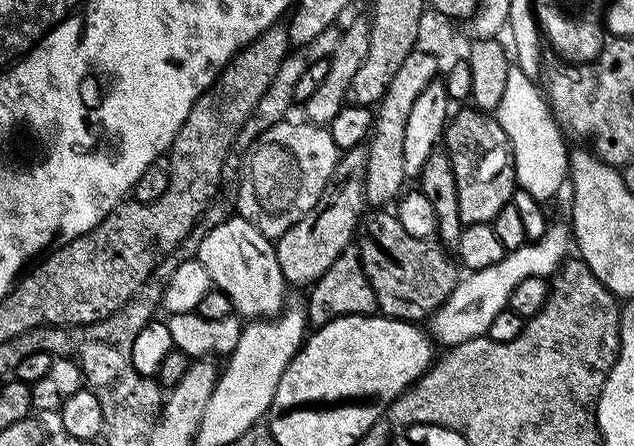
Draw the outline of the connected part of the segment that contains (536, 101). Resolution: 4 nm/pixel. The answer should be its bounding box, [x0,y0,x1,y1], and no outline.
[493,67,569,203]

